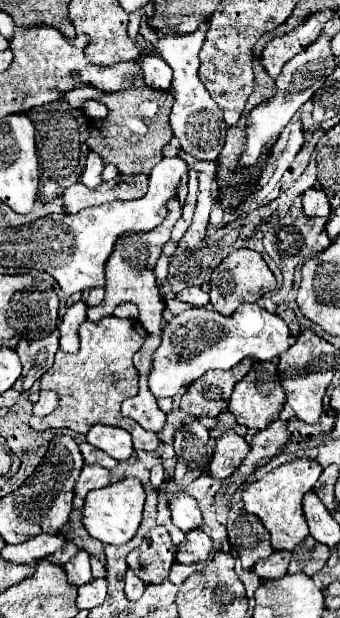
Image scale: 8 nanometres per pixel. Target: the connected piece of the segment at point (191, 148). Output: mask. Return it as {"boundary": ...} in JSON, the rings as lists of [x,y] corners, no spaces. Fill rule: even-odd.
{"boundary":[[[201,24],[193,34],[183,34],[183,36],[163,36],[159,38],[161,44],[153,46],[159,56],[147,54],[141,60],[143,68],[143,82],[149,88],[155,90],[169,90],[171,88],[171,70],[173,70],[173,108],[169,114],[169,124],[173,130],[173,136],[179,140],[179,146],[183,152],[197,160],[217,160],[219,152],[223,150],[225,144],[225,132],[227,124],[223,120],[223,112],[217,108],[201,80],[197,78],[197,68],[199,68],[199,50],[205,40],[209,24]],[[171,66],[171,68],[169,68]]]}

